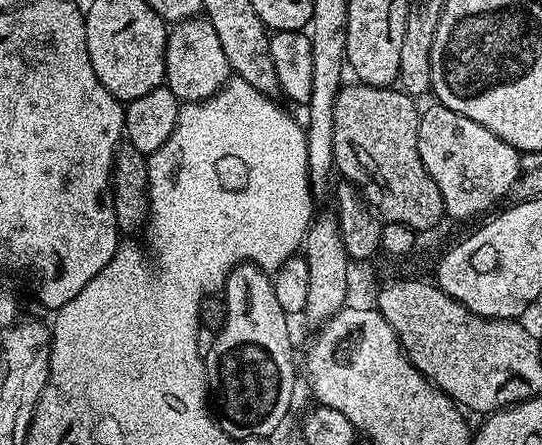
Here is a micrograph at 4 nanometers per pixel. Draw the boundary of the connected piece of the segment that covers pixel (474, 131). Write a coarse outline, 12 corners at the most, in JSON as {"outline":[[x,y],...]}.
{"outline":[[439,102],[418,154],[456,220],[515,189],[521,153]]}

